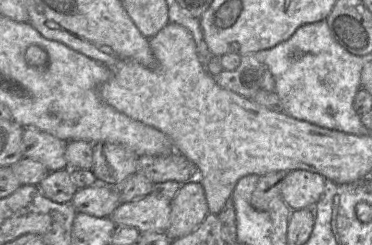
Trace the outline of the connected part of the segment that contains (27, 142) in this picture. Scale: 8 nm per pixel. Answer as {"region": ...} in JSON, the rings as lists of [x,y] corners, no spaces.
{"region":[[[28,127],[24,128],[22,142],[23,156],[42,163],[49,172],[67,168],[67,141],[43,130]]]}

